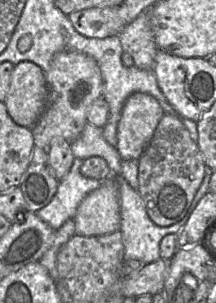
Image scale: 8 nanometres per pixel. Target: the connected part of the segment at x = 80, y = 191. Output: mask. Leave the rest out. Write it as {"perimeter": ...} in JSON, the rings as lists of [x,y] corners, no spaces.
{"perimeter":[[[74,158],[70,171],[59,181],[57,192],[51,202],[36,212],[53,230],[73,219],[83,199],[103,182],[83,176],[80,172],[82,162],[82,159]]]}

